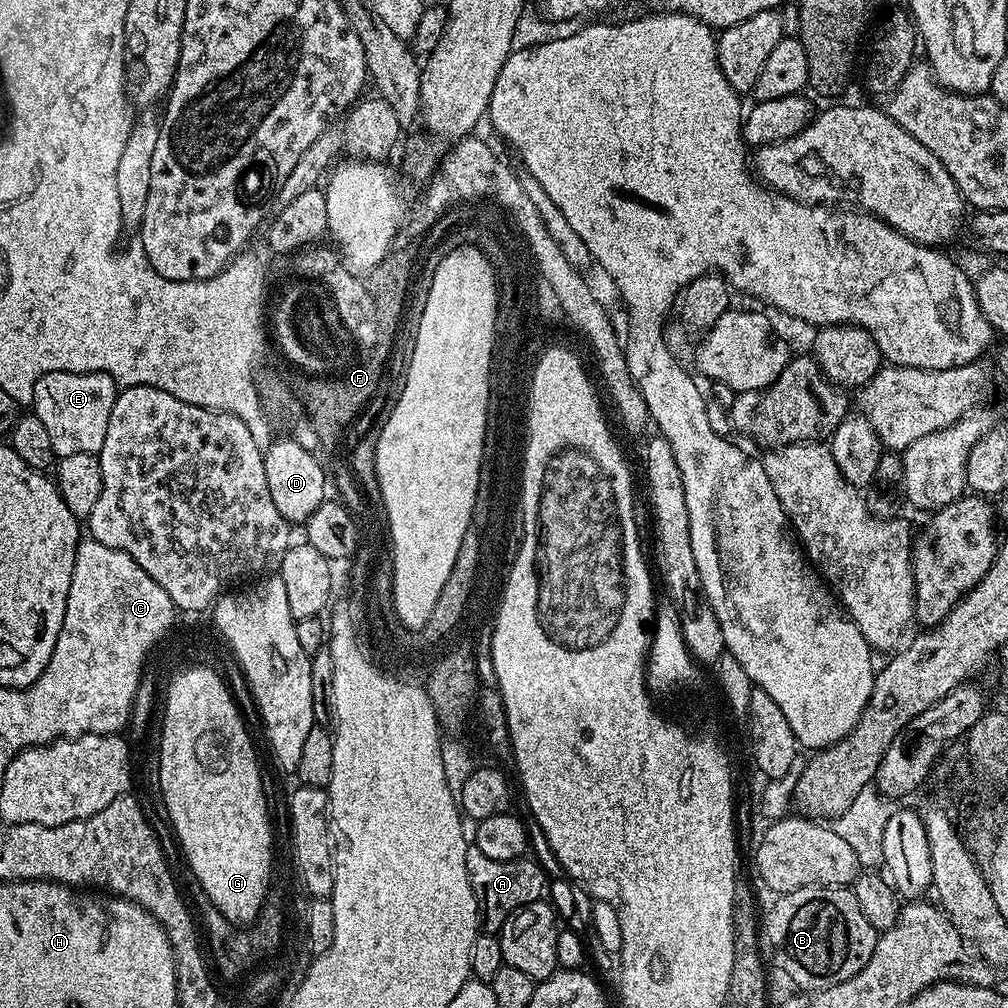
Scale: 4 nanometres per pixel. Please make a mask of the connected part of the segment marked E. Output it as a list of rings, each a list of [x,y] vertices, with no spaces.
[[[47,372],[34,386],[34,414],[50,437],[57,457],[83,452],[99,453],[106,442],[110,410],[114,410],[118,385],[105,372]]]

